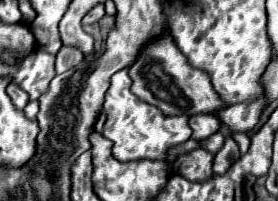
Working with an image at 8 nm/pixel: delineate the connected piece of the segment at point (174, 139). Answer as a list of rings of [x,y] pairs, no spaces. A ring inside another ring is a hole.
[[[120,70],[112,76],[112,90],[106,92],[102,112],[94,124],[94,130],[112,140],[112,156],[120,162],[128,160],[168,160],[168,150],[184,144],[190,138],[188,116],[164,116],[156,106],[142,102],[132,90],[128,70]]]

